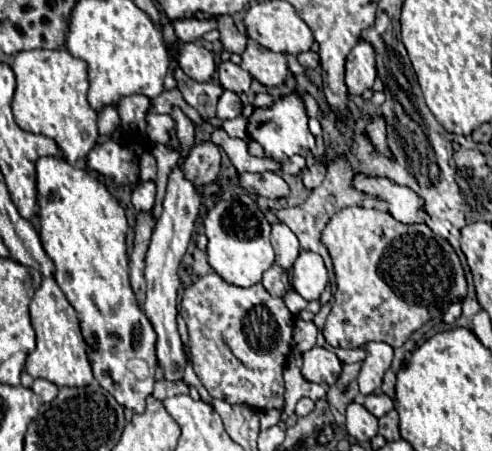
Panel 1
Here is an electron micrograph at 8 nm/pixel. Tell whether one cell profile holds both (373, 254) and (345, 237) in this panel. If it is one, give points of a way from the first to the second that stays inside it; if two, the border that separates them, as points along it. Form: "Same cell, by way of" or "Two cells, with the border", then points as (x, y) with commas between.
Same cell, by way of (370, 263), (362, 256), (352, 237)

